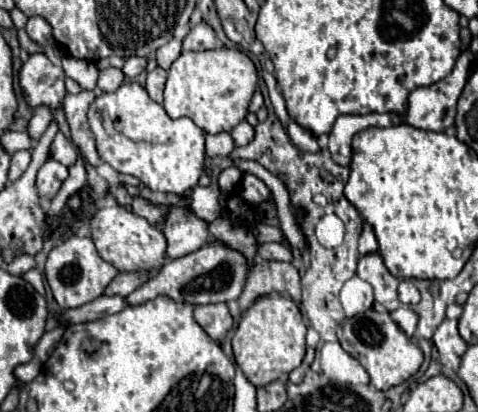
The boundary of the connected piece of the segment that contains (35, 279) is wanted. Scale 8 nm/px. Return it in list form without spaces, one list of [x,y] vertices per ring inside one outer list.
[[[31,269],[31,271],[27,271],[25,275],[23,275],[23,279],[27,281],[27,283],[31,283],[33,287],[35,287],[35,291],[37,293],[45,293],[45,287],[43,287],[43,277],[41,277],[41,273],[37,271],[37,269]]]

